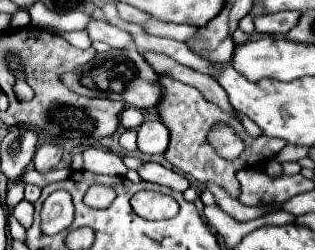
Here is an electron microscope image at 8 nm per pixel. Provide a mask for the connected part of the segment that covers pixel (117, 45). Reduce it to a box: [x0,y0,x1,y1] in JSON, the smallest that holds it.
[87,19,133,49]

